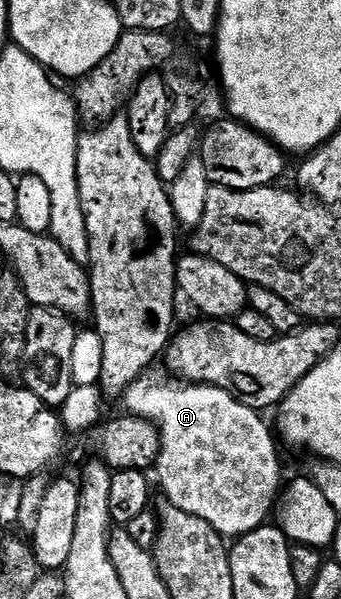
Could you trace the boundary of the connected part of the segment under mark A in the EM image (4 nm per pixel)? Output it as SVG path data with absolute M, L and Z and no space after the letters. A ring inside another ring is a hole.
M148 372L143 375L143 377L138 378L137 381L135 381L134 384L127 389L127 393L122 395L121 402L124 402L125 405L127 405L126 413L128 415L134 416L136 418L144 418L145 420L149 420L151 423L153 423L154 426L159 427L159 439L161 440L161 448L159 449L159 461L157 463L157 471L159 470L159 482L157 478L157 486L159 489L159 486L161 489L163 489L163 495L162 497L166 499L168 502L172 502L173 505L175 505L177 508L181 508L181 512L189 512L193 516L197 516L201 520L205 520L205 524L209 524L211 527L215 529L215 531L218 534L223 535L224 539L227 540L234 540L239 537L240 534L248 534L249 532L253 532L256 530L257 527L264 525L268 521L267 518L270 516L272 517L273 514L273 507L276 505L277 499L281 493L281 487L284 485L285 477L283 478L283 470L281 467L279 467L279 450L277 447L275 447L275 438L276 435L273 433L271 435L271 430L269 427L266 426L265 423L262 422L260 411L257 410L250 410L245 404L241 404L237 401L237 399L234 398L233 395L231 395L229 392L225 392L221 388L217 388L216 386L201 386L198 384L192 384L190 382L184 382L174 376L166 376L167 378L162 378L161 375L155 374L156 372Z

